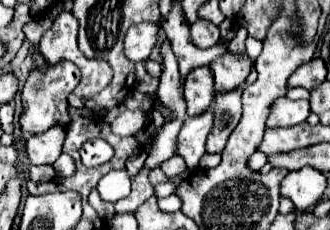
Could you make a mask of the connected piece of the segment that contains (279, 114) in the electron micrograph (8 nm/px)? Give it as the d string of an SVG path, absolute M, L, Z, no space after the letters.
M287 96L277 98L269 110L267 128L289 128L307 120L311 114L307 100L289 100Z

